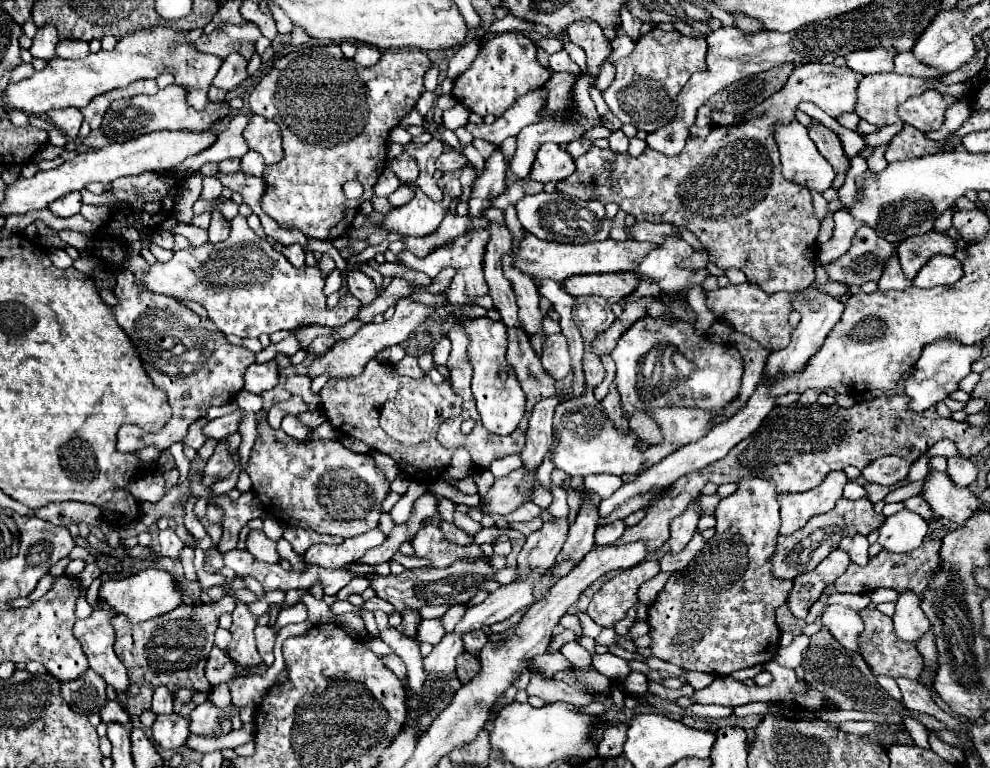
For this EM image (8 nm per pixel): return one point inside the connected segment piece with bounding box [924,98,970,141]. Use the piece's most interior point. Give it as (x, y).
(955, 115)

